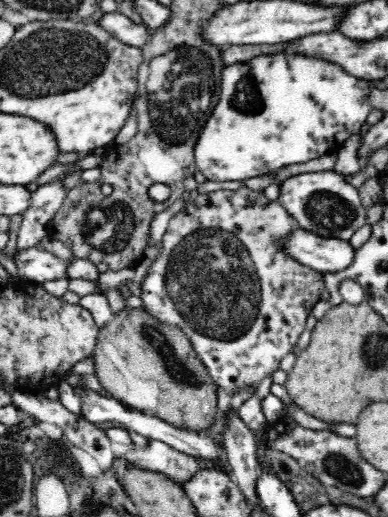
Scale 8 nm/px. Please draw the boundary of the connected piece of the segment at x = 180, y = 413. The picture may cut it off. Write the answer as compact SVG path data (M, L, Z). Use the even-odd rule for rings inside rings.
M125 307L98 331L93 359L94 373L102 387L124 405L197 433L202 433L215 423L218 386L199 360L191 341L176 326L159 322L142 307Z

